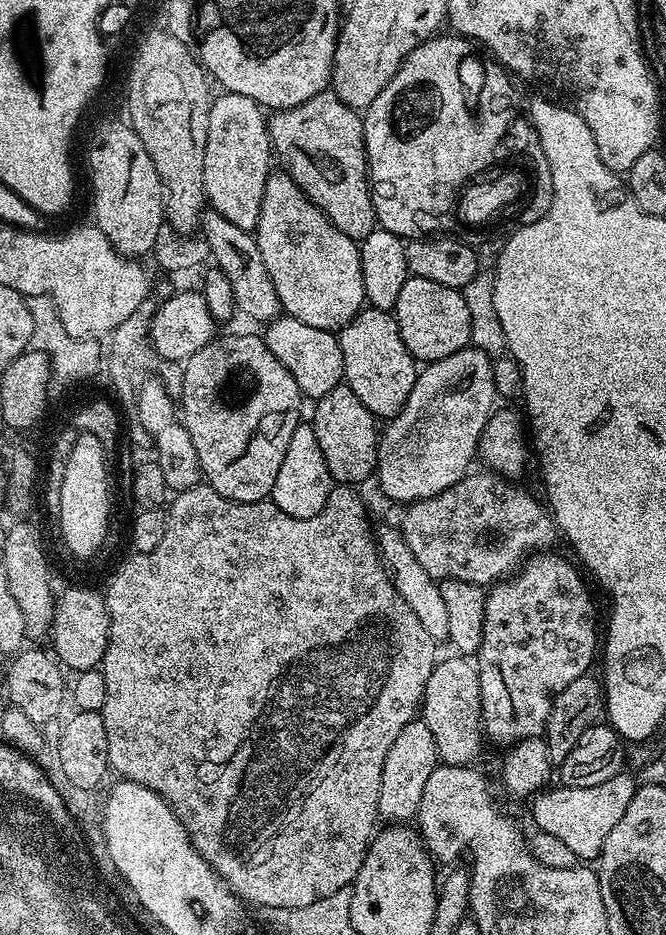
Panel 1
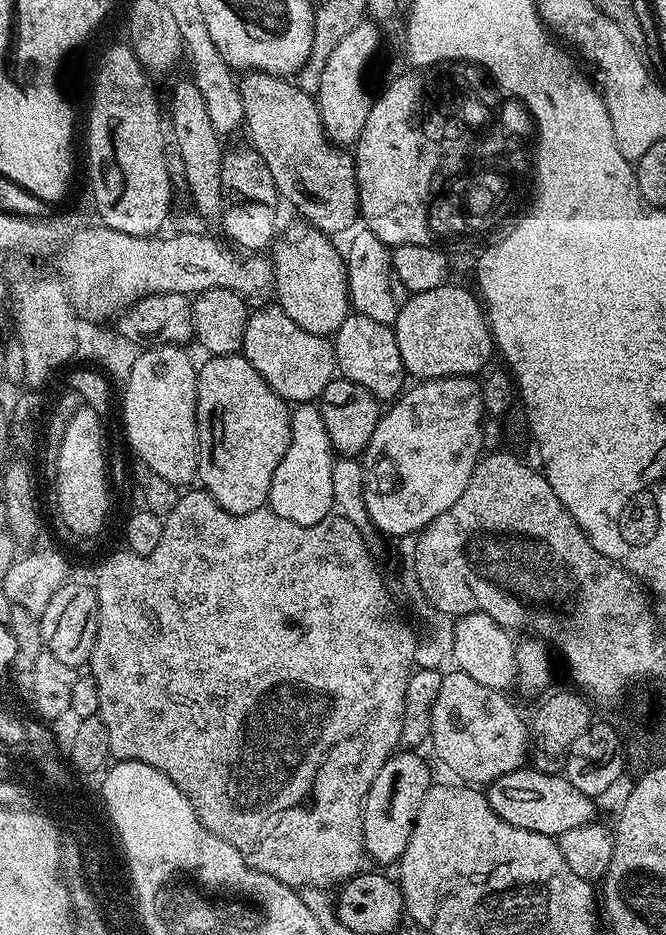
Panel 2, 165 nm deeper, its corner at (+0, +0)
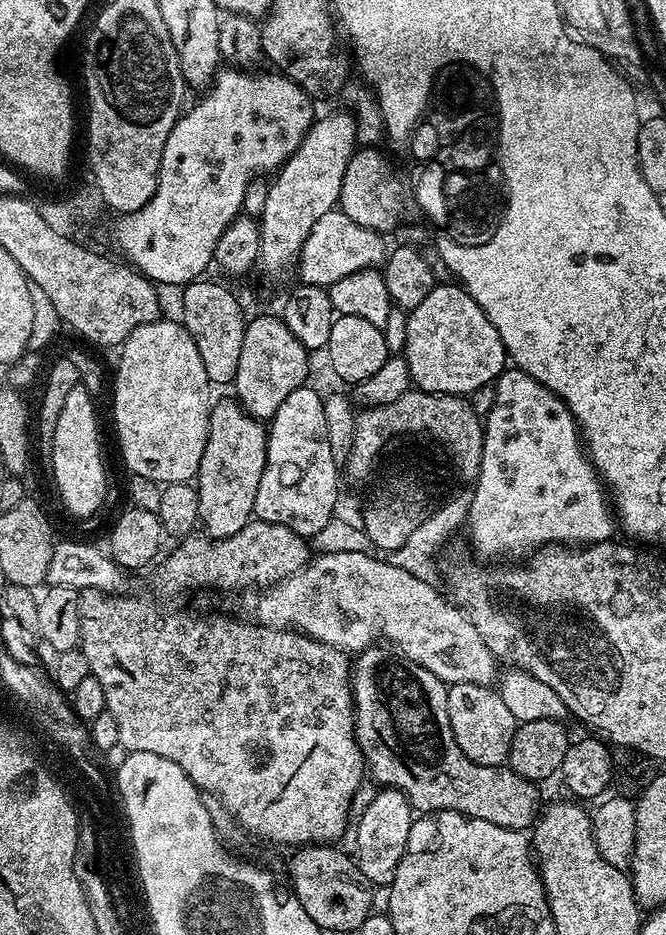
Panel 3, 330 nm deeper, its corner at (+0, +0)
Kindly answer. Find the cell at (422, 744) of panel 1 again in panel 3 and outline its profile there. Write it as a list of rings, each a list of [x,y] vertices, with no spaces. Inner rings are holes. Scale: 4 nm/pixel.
[[[380,790],[369,802],[356,824],[356,852],[354,862],[369,885],[391,885],[394,874],[398,874],[398,862],[402,862],[406,842],[410,838],[410,826],[414,819],[412,803],[401,792]]]

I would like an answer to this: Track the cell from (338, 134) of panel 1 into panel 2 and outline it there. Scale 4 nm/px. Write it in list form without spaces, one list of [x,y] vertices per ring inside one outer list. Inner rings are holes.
[[[251,70],[245,71],[239,77],[238,87],[242,94],[243,127],[246,132],[248,128],[248,136],[252,139],[249,140],[251,147],[256,149],[262,162],[266,162],[266,170],[270,170],[270,178],[274,178],[277,193],[283,199],[285,196],[313,228],[329,234],[344,231],[347,233],[353,227],[351,224],[355,220],[357,223],[360,216],[356,162],[351,151],[333,144],[328,139],[313,93],[303,92],[299,83],[291,79]]]

